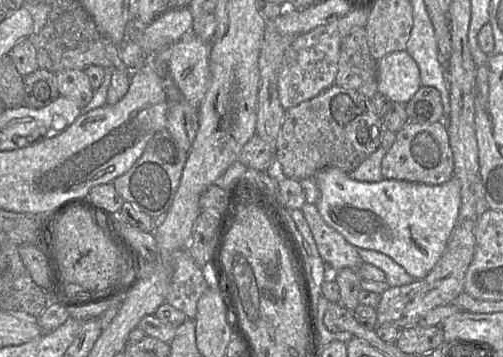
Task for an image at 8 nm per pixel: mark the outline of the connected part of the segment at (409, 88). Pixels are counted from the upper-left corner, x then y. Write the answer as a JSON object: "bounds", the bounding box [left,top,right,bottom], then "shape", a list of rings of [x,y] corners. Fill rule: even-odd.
{"bounds":[377,50,422,104],"shape":[[[407,50],[392,52],[377,65],[378,91],[392,102],[406,104],[422,86],[419,67]]]}

